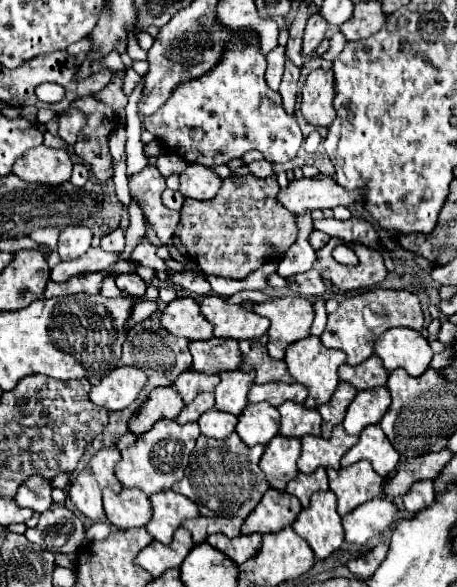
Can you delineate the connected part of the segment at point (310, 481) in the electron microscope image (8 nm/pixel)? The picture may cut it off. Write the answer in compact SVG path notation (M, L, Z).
M298 473L296 479L290 481L288 487L286 487L288 493L292 493L292 495L296 495L296 497L300 499L302 507L306 507L308 501L310 501L310 495L316 493L316 491L320 491L320 489L324 489L324 485L322 485L320 479L316 477L316 473L312 473L312 475Z

